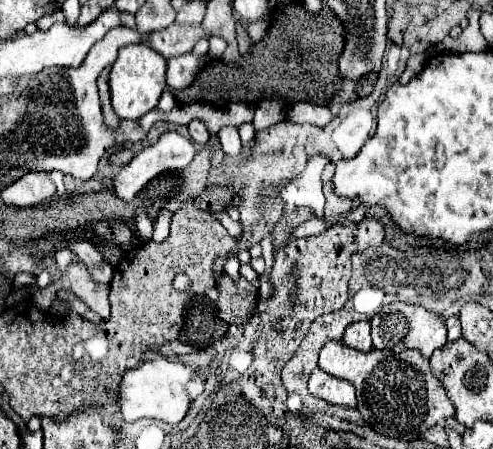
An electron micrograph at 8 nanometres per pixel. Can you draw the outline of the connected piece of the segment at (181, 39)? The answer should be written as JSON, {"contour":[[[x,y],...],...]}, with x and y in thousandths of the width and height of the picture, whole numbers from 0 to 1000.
{"contour":[[[349,51],[337,65],[304,73],[300,100],[312,114],[320,114],[329,127],[341,131],[341,127],[389,114],[402,82],[410,82],[410,78],[426,82],[426,73],[410,56],[361,56],[361,51]]]}

